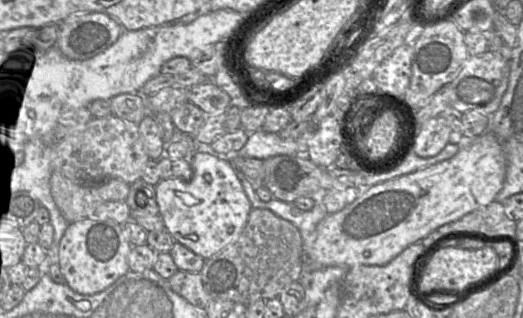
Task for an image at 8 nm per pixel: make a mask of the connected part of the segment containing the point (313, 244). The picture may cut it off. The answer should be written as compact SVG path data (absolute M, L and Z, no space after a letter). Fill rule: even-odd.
M485 132L477 139L471 139L469 145L464 145L458 153L451 159L439 162L430 167L415 171L413 173L405 174L398 178L371 186L365 193L358 197L353 203L343 208L341 211L327 215L315 228L315 230L304 241L304 253L306 261L310 261L317 266L344 266L349 268L354 265L366 266L380 266L387 264L408 246L418 242L427 237L434 230L439 227L457 221L468 213L471 213L479 208L487 206L495 200L496 195L502 189L506 173L506 158L502 146L498 139L490 132Z

